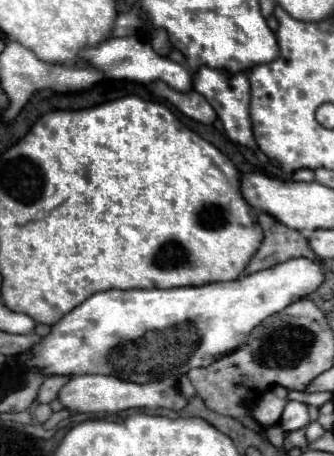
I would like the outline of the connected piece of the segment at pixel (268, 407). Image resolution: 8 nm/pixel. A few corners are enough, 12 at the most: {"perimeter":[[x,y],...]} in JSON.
{"perimeter":[[267,391],[253,407],[253,417],[271,427],[279,421],[285,399]]}

